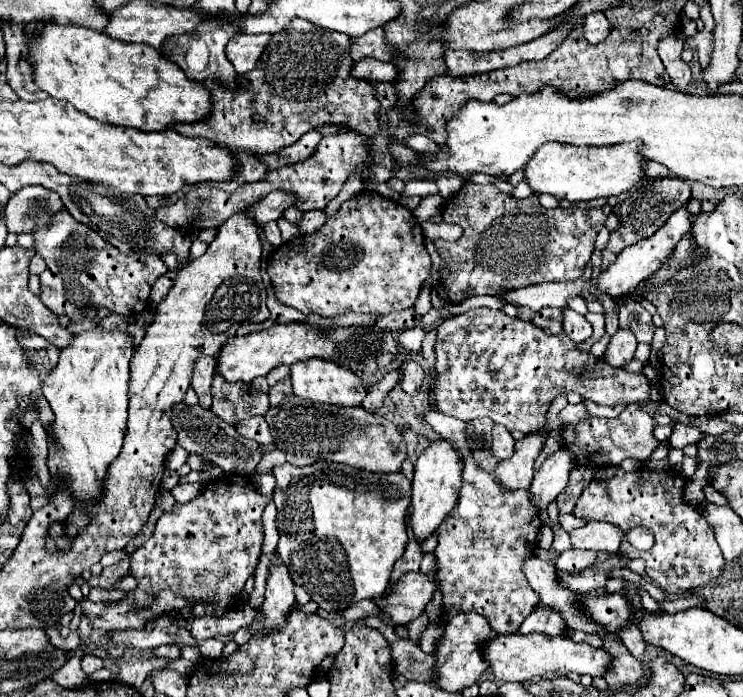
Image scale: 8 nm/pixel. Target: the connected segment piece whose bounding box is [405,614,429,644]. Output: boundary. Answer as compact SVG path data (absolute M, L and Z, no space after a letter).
M423 614L419 620L413 620L411 624L405 626L407 636L409 636L415 644L419 644L419 642L421 642L421 634L423 634L423 630L427 628L427 624L429 624L429 620L427 620L427 616Z

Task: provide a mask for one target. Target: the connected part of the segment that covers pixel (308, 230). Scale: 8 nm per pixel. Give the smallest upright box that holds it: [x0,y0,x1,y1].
[299,210,327,234]

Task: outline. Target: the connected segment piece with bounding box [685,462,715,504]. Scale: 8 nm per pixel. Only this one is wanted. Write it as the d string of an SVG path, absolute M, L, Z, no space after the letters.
M701 462L697 472L693 474L693 478L685 482L685 500L689 504L699 504L703 500L703 486L707 484L707 468L709 466L715 466L715 464Z

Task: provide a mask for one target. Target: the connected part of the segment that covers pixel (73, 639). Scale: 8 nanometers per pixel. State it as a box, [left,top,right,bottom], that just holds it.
[45,630,81,650]

